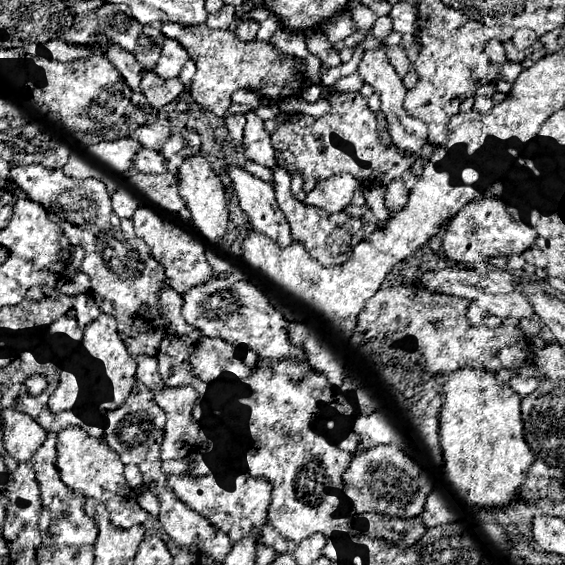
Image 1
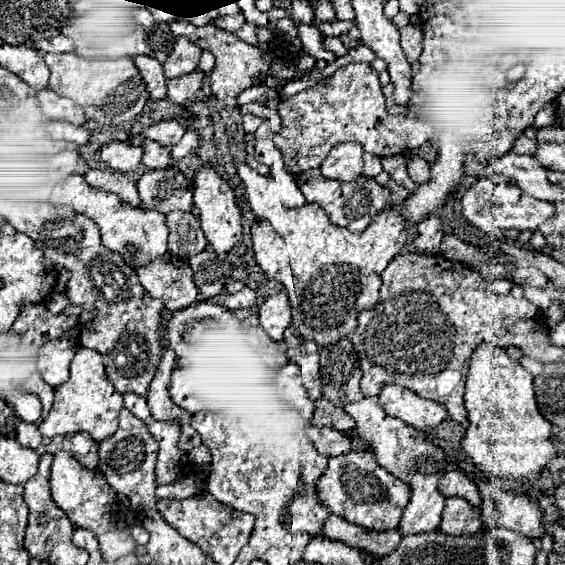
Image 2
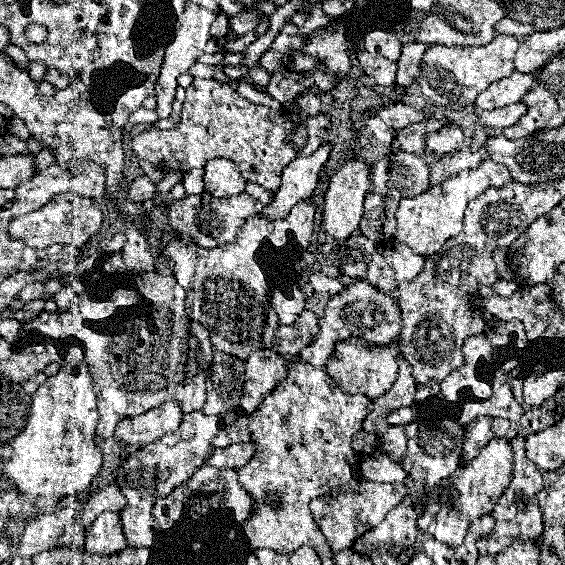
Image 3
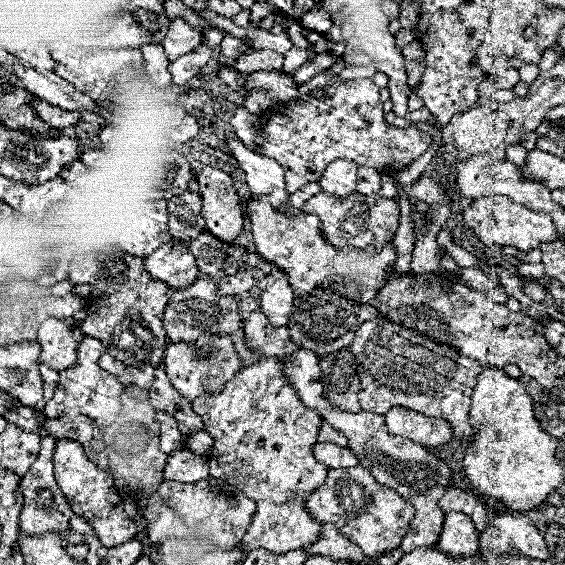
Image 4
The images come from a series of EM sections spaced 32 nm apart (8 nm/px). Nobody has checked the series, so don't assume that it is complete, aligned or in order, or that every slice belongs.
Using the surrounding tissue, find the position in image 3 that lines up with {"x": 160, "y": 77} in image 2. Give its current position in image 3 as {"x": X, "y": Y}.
{"x": 404, "y": 61}

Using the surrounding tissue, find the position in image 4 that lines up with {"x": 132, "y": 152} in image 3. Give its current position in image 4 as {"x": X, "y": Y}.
{"x": 432, "y": 152}

